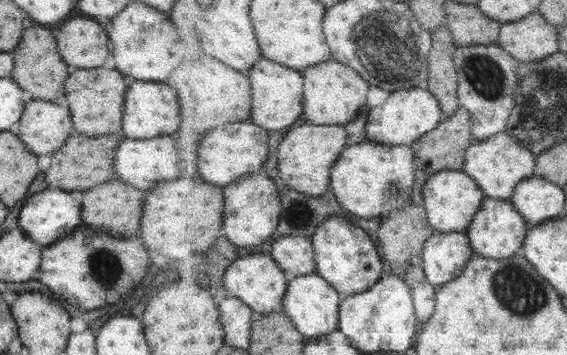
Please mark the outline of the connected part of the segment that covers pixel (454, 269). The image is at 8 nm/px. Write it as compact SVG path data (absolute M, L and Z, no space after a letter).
M435 232L425 242L423 252L427 281L437 288L449 284L462 275L475 255L465 232Z

